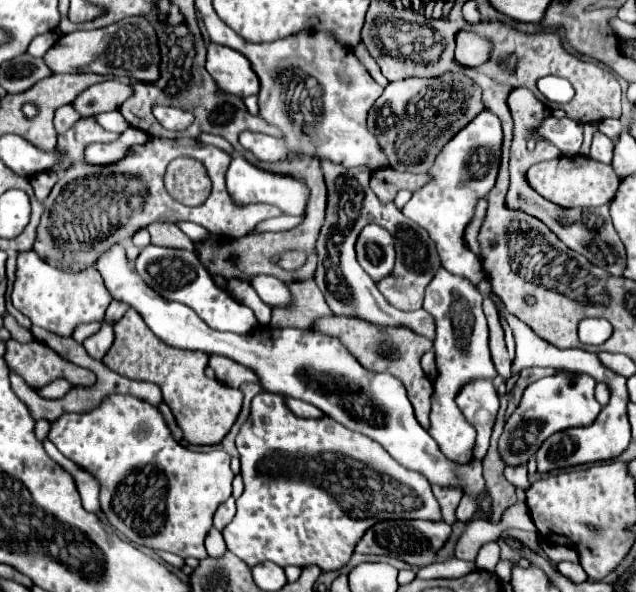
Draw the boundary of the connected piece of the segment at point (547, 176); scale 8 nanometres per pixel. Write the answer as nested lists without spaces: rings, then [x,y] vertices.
[[[559,157],[553,161],[537,163],[527,173],[529,185],[543,195],[545,199],[553,201],[561,207],[597,207],[605,205],[615,197],[615,191],[619,187],[619,177],[615,175],[611,165],[593,161],[589,157]]]

